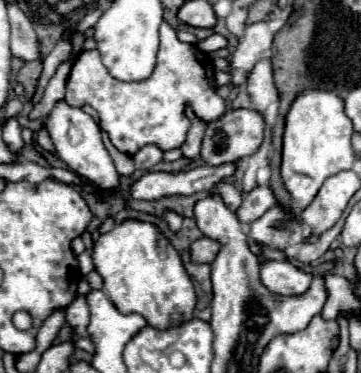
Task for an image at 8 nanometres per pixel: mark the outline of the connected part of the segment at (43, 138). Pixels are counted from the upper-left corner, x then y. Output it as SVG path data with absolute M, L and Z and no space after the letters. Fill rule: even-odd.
M42 124L42 128L36 132L36 140L38 140L40 148L44 148L44 150L50 152L50 154L56 154L56 152L54 152L54 144L52 144L52 140L50 140L50 134L46 132L46 124Z

